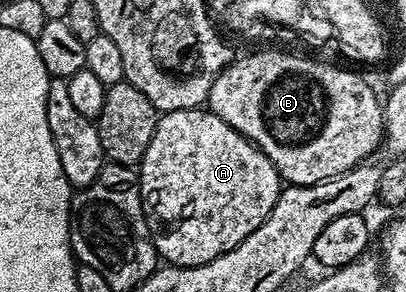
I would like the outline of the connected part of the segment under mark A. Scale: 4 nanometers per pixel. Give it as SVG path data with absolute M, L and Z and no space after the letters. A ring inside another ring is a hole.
M191 107L181 111L166 111L157 118L154 137L150 137L150 145L146 147L146 153L138 164L138 186L144 197L144 216L148 222L148 231L152 234L152 243L156 246L157 256L173 267L197 267L214 261L214 257L246 241L246 237L250 237L250 233L254 233L254 229L258 229L258 225L262 225L266 217L270 217L270 209L274 209L282 190L282 180L270 157L259 151L256 144L251 143L245 135L226 125L226 121L222 121L222 117L218 117L213 111Z

